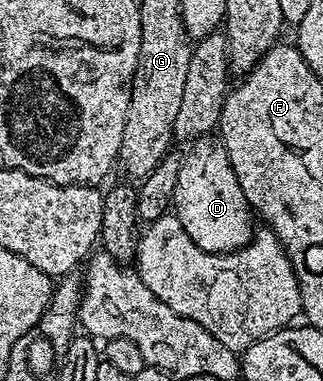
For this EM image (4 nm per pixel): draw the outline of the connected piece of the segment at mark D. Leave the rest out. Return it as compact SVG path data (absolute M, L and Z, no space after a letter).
M207 135L199 137L183 150L182 167L178 167L178 183L174 183L174 195L170 202L171 212L182 223L182 233L190 235L194 243L202 251L211 253L232 253L241 249L252 240L254 232L254 210L249 205L246 195L242 195L242 186L238 184L238 175L234 175L234 167L230 167L230 159L226 155L226 147L219 136Z

